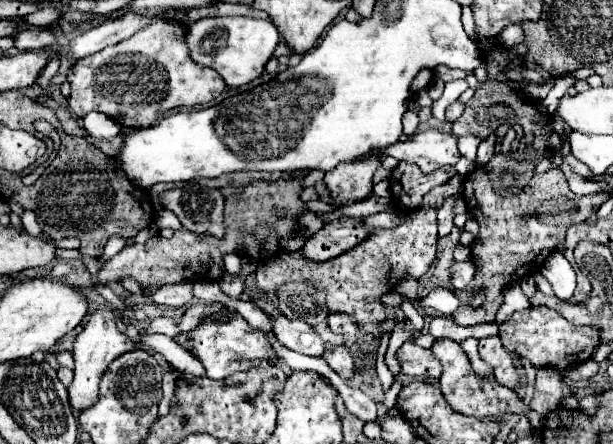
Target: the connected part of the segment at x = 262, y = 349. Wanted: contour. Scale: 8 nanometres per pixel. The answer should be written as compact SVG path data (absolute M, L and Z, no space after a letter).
M228 310L228 314L222 320L206 320L200 326L192 328L186 332L188 338L192 340L192 356L198 358L206 370L206 376L212 380L222 380L238 370L246 370L250 366L252 360L256 358L266 358L266 360L274 360L276 354L270 346L270 342L264 338L264 334L258 328L248 326L248 322L234 310Z

